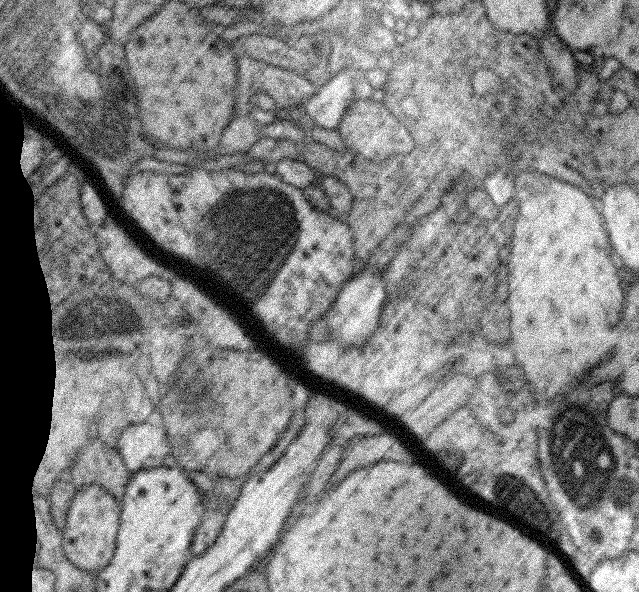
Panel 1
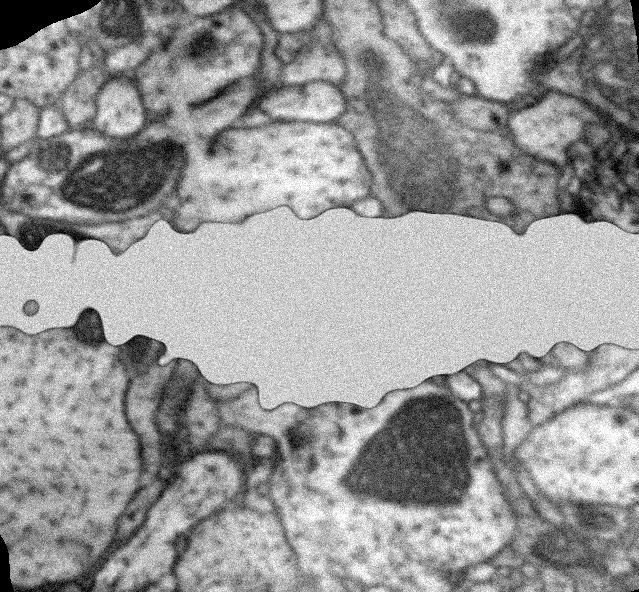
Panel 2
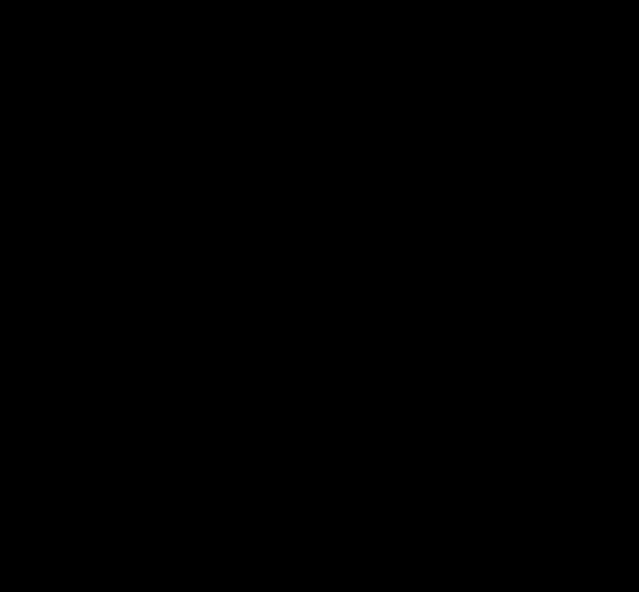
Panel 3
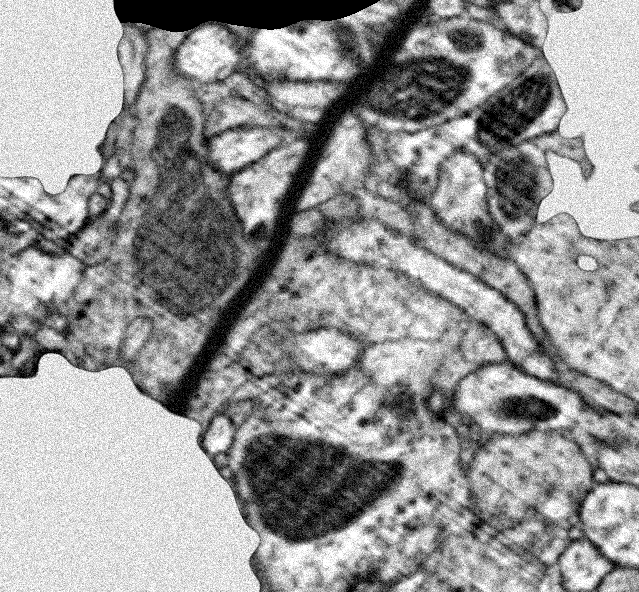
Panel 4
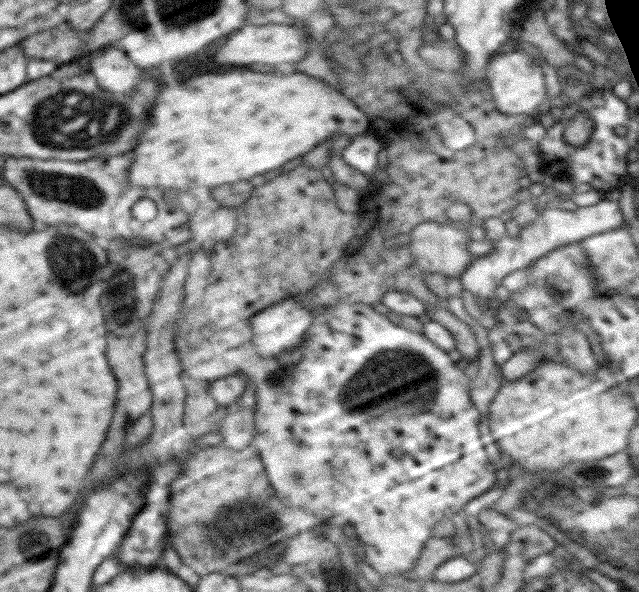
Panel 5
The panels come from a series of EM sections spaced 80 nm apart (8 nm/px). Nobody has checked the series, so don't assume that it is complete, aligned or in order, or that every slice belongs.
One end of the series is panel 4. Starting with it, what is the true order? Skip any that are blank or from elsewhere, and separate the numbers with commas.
4, 2, 1, 5

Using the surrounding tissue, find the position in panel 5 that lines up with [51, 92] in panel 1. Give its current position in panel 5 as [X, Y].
[595, 537]

